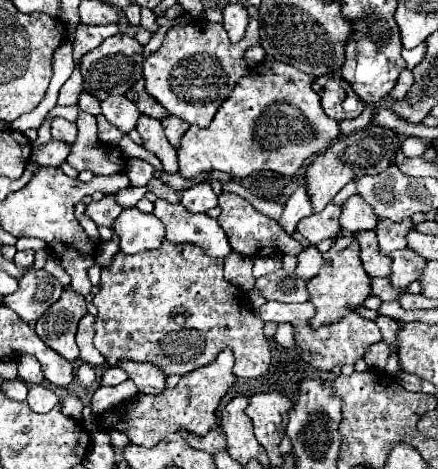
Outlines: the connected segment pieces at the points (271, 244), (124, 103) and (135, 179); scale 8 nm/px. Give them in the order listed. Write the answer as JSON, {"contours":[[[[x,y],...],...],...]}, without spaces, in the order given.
{"contours":[[[[221,193],[219,207],[221,207],[221,215],[217,217],[217,221],[223,227],[229,243],[231,243],[231,249],[235,253],[241,253],[245,257],[267,257],[267,255],[275,255],[275,253],[281,253],[281,255],[299,255],[301,253],[301,243],[297,239],[293,239],[291,235],[287,235],[285,231],[281,231],[281,227],[275,219],[261,215],[247,199],[243,199],[235,193]]],[[[109,97],[107,101],[103,101],[103,117],[121,133],[135,129],[139,115],[141,113],[137,113],[137,105],[127,101],[127,97]]],[[[129,159],[127,177],[129,177],[131,185],[147,185],[147,181],[153,177],[153,167],[141,159]]]]}

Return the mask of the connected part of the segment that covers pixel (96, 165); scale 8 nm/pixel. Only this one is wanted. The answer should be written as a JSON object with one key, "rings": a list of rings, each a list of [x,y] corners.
{"rings":[[[89,113],[77,117],[79,135],[73,143],[73,149],[67,157],[71,167],[83,167],[95,175],[115,175],[125,171],[125,155],[109,145],[99,143],[97,139],[97,119]]]}

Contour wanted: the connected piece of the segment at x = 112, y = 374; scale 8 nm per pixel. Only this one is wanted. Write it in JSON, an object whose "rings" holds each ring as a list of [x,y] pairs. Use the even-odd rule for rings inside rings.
{"rings":[[[113,367],[113,369],[107,369],[103,379],[101,379],[101,385],[119,385],[127,379],[127,373],[121,369],[121,367]]]}

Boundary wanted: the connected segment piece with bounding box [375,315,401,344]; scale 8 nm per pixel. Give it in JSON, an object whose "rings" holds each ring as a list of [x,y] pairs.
{"rings":[[[379,315],[375,322],[380,328],[383,341],[390,344],[396,339],[397,332],[401,328],[401,323],[384,315]]]}

